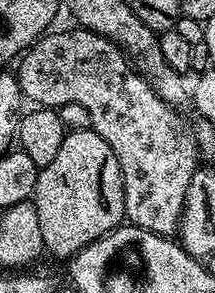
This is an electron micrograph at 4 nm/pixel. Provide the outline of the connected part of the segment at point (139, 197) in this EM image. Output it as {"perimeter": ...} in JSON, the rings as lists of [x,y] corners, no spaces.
{"perimeter":[[[82,28],[61,30],[58,34],[46,33],[37,39],[20,59],[21,70],[16,71],[21,90],[30,103],[41,108],[60,108],[63,104],[79,104],[87,108],[91,116],[91,129],[107,144],[119,160],[125,193],[125,218],[132,225],[147,232],[166,236],[178,233],[181,213],[187,200],[187,188],[193,174],[199,169],[199,151],[194,131],[185,127],[185,122],[176,114],[174,107],[156,94],[155,88],[137,70],[112,40]]]}

